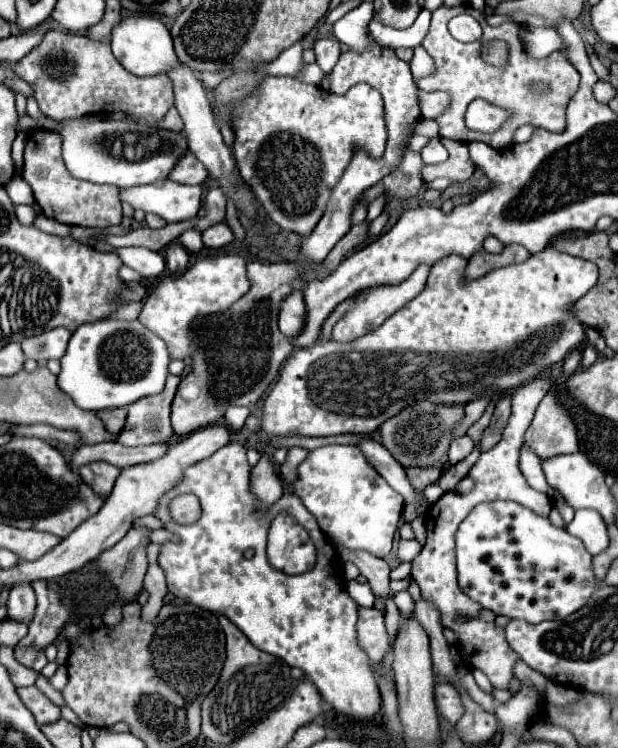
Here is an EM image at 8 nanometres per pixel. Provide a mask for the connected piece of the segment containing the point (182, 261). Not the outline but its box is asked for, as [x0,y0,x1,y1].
[165,242,189,274]

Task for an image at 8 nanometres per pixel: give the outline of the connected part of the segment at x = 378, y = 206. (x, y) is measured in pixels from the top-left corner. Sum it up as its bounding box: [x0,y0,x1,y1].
[365,195,388,223]

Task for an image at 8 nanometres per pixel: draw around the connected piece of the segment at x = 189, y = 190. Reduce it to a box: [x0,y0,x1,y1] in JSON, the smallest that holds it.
[119,180,205,222]

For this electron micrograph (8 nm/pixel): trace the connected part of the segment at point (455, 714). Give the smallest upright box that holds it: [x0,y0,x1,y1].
[435,682,463,726]

